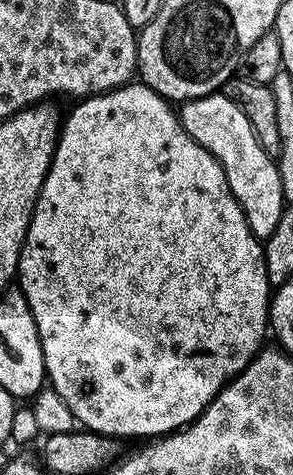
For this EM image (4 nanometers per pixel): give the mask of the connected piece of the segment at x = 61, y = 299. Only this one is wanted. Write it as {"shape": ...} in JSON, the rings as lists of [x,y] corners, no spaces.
{"shape":[[[132,80],[126,86],[105,94],[92,94],[72,106],[75,107],[68,114],[66,111],[62,119],[57,148],[33,208],[33,220],[19,257],[17,285],[23,290],[25,300],[29,300],[29,312],[37,324],[37,350],[43,353],[47,378],[56,396],[79,421],[76,423],[109,438],[154,440],[190,426],[264,345],[263,337],[269,334],[269,307],[273,297],[265,272],[264,243],[249,228],[245,212],[241,212],[241,204],[237,204],[219,161],[185,132],[172,103],[153,92],[153,88]]]}

